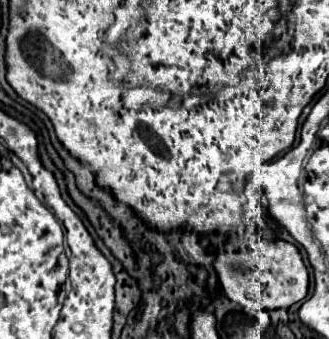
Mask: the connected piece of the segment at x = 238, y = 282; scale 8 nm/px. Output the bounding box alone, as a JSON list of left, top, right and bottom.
[214,239,308,309]

